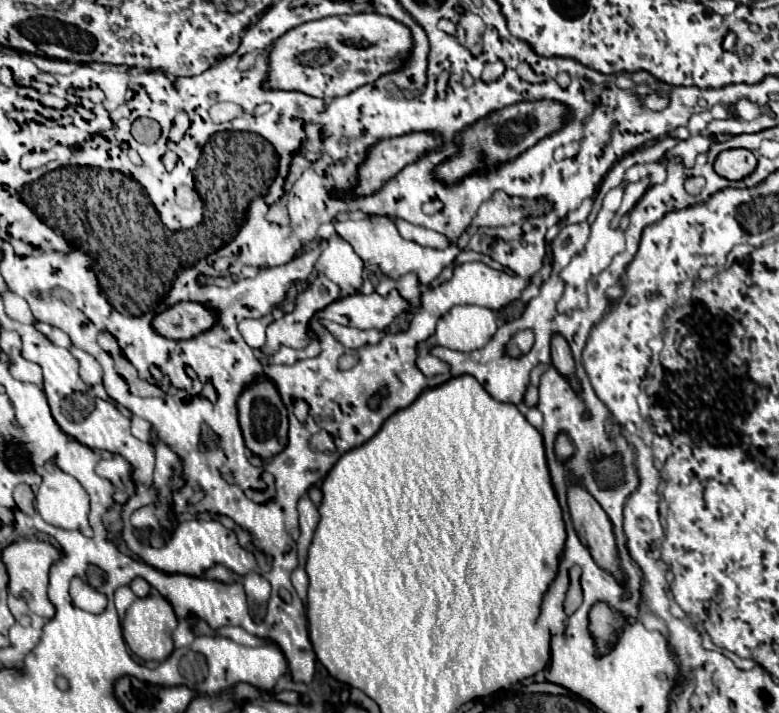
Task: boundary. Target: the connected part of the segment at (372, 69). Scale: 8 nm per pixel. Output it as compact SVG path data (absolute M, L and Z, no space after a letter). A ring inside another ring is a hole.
M353 13L307 21L275 39L269 51L263 87L277 91L301 91L323 99L343 97L357 87L373 83L381 75L403 67L411 45L409 29L379 13Z

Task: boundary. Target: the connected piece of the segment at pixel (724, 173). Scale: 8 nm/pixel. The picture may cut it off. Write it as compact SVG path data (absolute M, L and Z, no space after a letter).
M727 149L721 151L713 163L715 171L721 177L727 177L729 181L739 181L743 177L747 177L749 173L753 173L757 165L755 155L749 149Z

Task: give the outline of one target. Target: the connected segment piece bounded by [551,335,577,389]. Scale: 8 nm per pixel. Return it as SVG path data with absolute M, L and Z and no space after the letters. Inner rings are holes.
M553 335L553 339L551 339L551 357L553 357L553 365L557 367L557 371L567 375L571 379L573 387L577 389L577 381L573 379L573 371L575 371L573 355L571 355L567 341L561 335Z

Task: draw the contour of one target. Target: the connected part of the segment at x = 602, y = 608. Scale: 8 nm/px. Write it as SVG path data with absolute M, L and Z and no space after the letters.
M595 603L589 611L589 633L595 641L595 651L597 655L607 655L611 653L613 639L625 625L625 619L621 613L617 613L609 603Z

